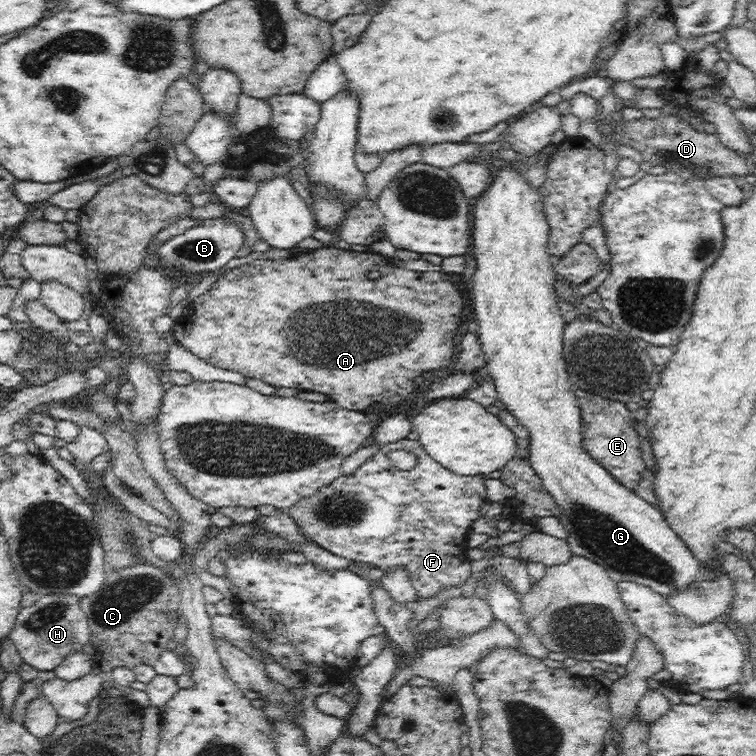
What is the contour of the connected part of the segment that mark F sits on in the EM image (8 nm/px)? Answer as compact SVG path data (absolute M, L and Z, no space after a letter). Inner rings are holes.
M403 438L398 442L381 446L367 459L352 476L341 475L332 484L324 486L318 494L300 500L288 511L292 521L298 525L298 531L310 543L316 543L352 562L361 561L365 567L376 566L382 571L404 567L413 587L418 593L416 601L423 601L445 588L464 586L470 576L470 560L467 557L467 537L471 525L481 516L481 508L488 502L485 476L461 476L435 462L424 450L418 439ZM407 450L418 458L416 470L399 472L394 469L388 452Z

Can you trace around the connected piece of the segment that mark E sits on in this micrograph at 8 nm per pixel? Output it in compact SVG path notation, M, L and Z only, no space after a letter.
M572 387L581 410L583 449L604 467L627 490L634 491L647 471L640 453L641 438L635 429L635 419L625 402L613 401L603 395L592 394Z

